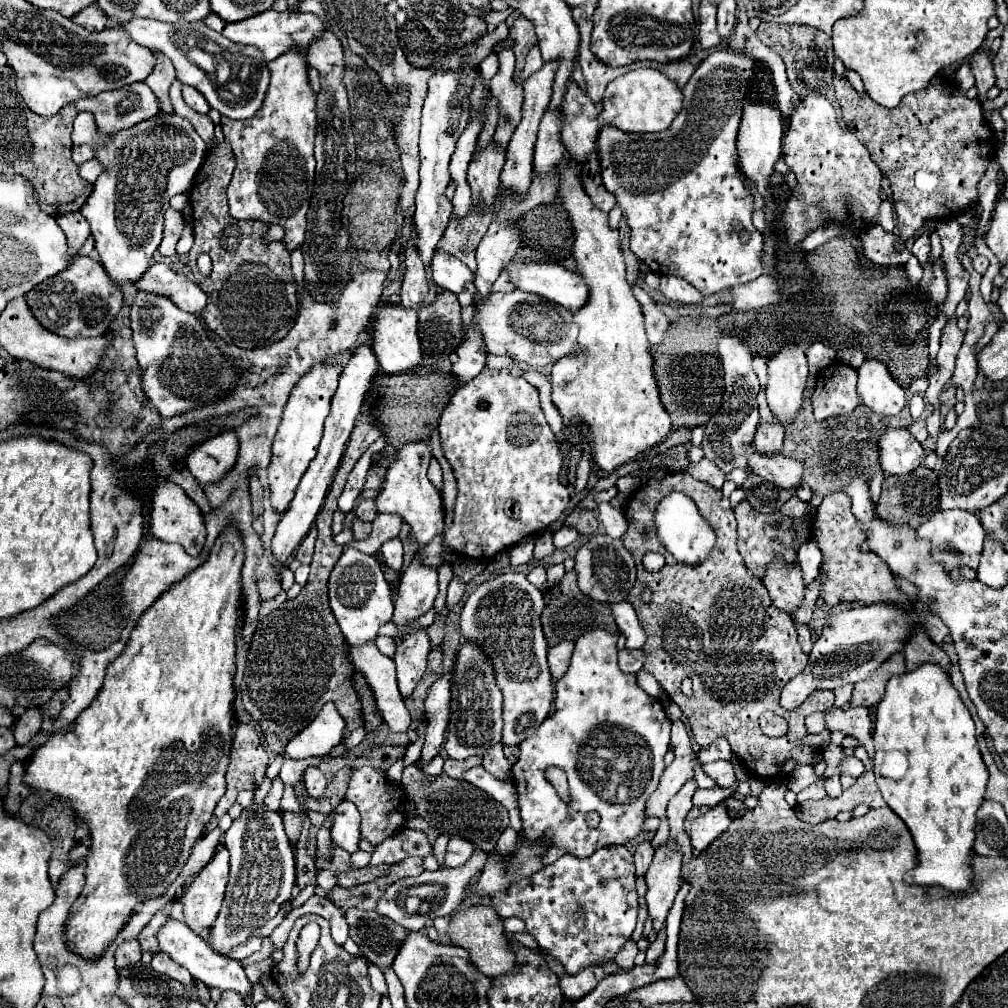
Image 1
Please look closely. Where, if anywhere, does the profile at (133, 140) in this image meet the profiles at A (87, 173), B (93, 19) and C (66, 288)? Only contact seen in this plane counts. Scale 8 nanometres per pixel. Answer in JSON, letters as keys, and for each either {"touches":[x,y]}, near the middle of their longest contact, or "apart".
{"A":{"touches":[101,171]},"B":"apart","C":{"touches":[107,273]}}

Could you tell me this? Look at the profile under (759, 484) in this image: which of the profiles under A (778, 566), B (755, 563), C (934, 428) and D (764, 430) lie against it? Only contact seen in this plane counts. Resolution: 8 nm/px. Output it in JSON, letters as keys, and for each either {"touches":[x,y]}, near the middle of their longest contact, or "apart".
{"A":"apart","B":{"touches":[759,511]},"C":"apart","D":"apart"}

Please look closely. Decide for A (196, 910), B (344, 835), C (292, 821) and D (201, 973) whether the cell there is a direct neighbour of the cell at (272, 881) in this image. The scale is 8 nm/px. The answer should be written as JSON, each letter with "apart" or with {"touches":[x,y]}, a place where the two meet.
{"A":{"touches":[226,883]},"B":"apart","C":{"touches":[285,831]},"D":{"touches":[215,950]}}

